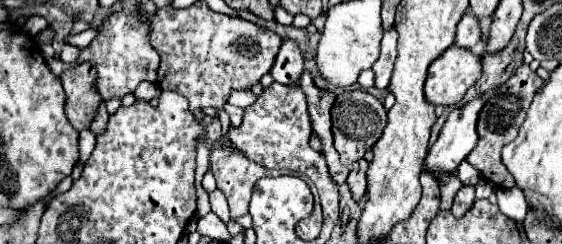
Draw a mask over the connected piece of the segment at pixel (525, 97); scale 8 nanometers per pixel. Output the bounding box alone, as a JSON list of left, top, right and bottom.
[468,64,544,188]

